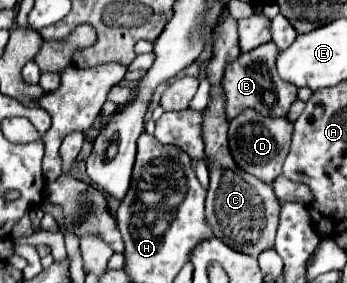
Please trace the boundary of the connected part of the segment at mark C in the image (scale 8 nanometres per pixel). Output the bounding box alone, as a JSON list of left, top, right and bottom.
[204,16,280,258]

